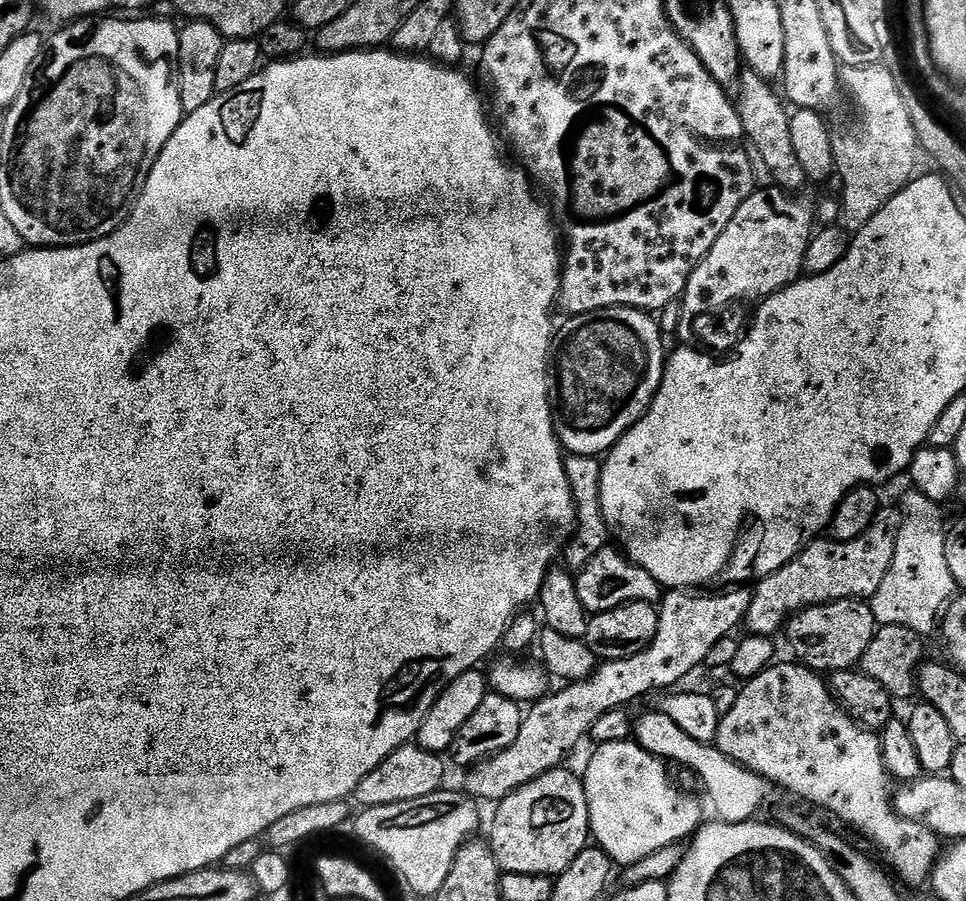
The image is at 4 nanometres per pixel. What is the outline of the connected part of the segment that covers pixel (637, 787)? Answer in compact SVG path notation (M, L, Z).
M631 739L606 742L595 750L597 752L589 758L582 771L590 814L588 827L591 839L612 859L613 865L627 866L646 858L646 854L654 854L654 850L662 850L662 846L687 841L701 827L705 817L699 802L672 781L668 773L669 765L665 761L642 750L642 746Z

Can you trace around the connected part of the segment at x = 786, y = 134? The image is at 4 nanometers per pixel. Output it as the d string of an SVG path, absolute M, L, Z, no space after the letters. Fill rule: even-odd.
M744 70L738 77L738 94L734 105L739 120L742 122L745 139L749 142L755 155L768 166L773 185L794 194L808 179L804 172L790 137L790 116L783 99L772 90L773 85L758 74ZM751 142L751 143L750 143ZM756 150L756 151L755 151Z

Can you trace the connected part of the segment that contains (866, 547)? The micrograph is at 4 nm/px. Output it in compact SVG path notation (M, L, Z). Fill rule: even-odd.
M881 510L876 520L858 538L842 542L831 538L816 538L804 545L782 570L763 577L752 592L750 610L744 615L747 631L753 636L775 637L789 619L815 604L829 604L835 600L867 601L882 586L882 578L894 562L896 530L900 526L895 511Z

